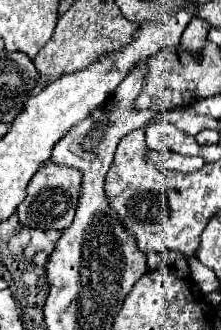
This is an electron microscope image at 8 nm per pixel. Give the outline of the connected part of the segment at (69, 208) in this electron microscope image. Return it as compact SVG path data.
M46 162L44 168L40 168L30 184L28 184L28 194L24 202L18 206L18 216L20 222L26 228L38 228L38 230L64 230L72 224L74 214L76 214L76 202L80 200L80 190L82 190L82 174L76 168L68 166L58 166L54 162Z

